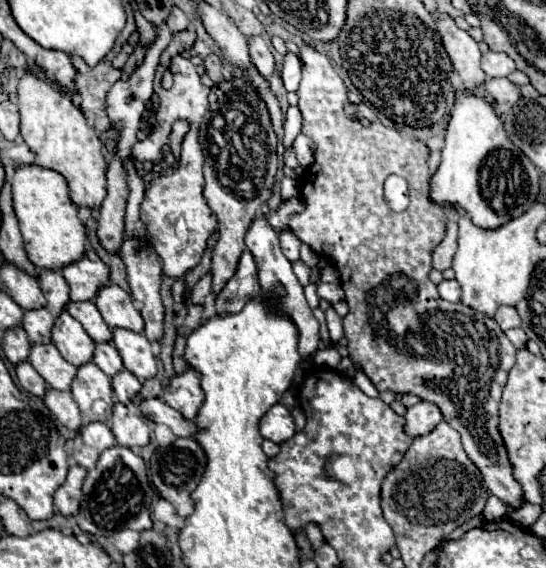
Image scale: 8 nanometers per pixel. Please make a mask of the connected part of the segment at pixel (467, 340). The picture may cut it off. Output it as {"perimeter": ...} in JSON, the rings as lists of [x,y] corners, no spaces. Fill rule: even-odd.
{"perimeter":[[[302,45],[300,55],[304,69],[300,87],[296,91],[298,107],[304,117],[302,133],[316,143],[316,159],[308,169],[304,169],[300,179],[300,197],[304,199],[306,209],[292,215],[288,227],[318,257],[328,257],[324,261],[334,265],[340,273],[340,285],[346,293],[344,299],[350,309],[342,319],[350,359],[380,393],[412,393],[422,401],[434,403],[440,409],[444,421],[460,433],[462,447],[468,459],[480,469],[490,493],[508,505],[520,507],[522,489],[510,475],[506,447],[498,435],[498,403],[508,371],[514,365],[516,349],[494,319],[486,319],[486,315],[462,303],[444,301],[438,295],[436,285],[428,279],[428,271],[432,269],[432,249],[442,241],[446,227],[442,207],[434,207],[434,203],[428,199],[428,147],[418,139],[402,137],[400,131],[384,127],[380,121],[362,125],[360,121],[348,119],[344,113],[344,105],[348,103],[348,89],[332,67],[330,59],[310,45]],[[392,173],[408,181],[410,205],[402,213],[390,211],[382,195],[382,183]]]}

